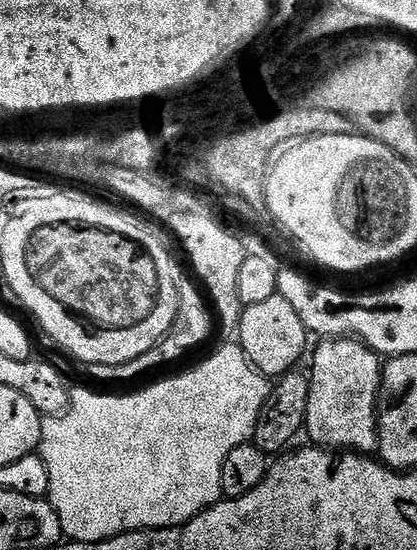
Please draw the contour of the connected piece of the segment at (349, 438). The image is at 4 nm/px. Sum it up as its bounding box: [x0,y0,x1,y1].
[305,337,383,453]

